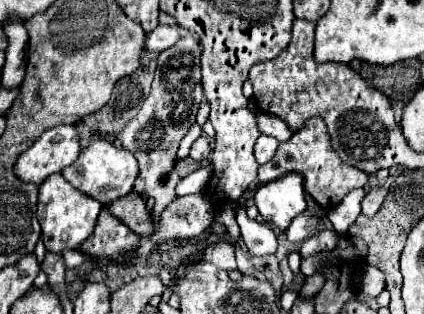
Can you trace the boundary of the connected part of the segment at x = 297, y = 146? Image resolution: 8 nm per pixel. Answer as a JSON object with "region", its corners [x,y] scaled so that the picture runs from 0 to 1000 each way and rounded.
{"region":[[[755,373],[731,379],[703,424],[693,424],[679,449],[656,462],[651,494],[608,538],[608,576],[632,583],[642,570],[660,570],[679,551],[708,551],[717,564],[717,602],[745,634],[750,653],[788,666],[825,608],[858,596],[868,583],[868,557],[830,525],[802,513],[802,500],[783,481],[774,417]]]}

